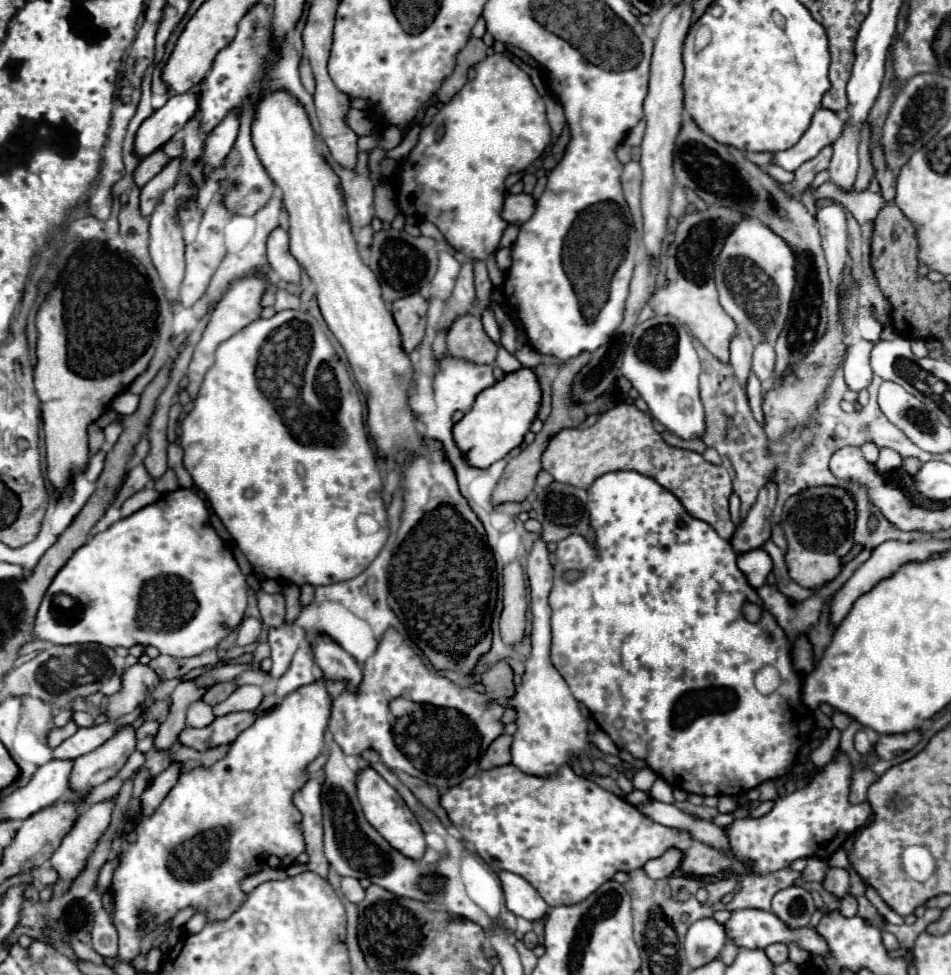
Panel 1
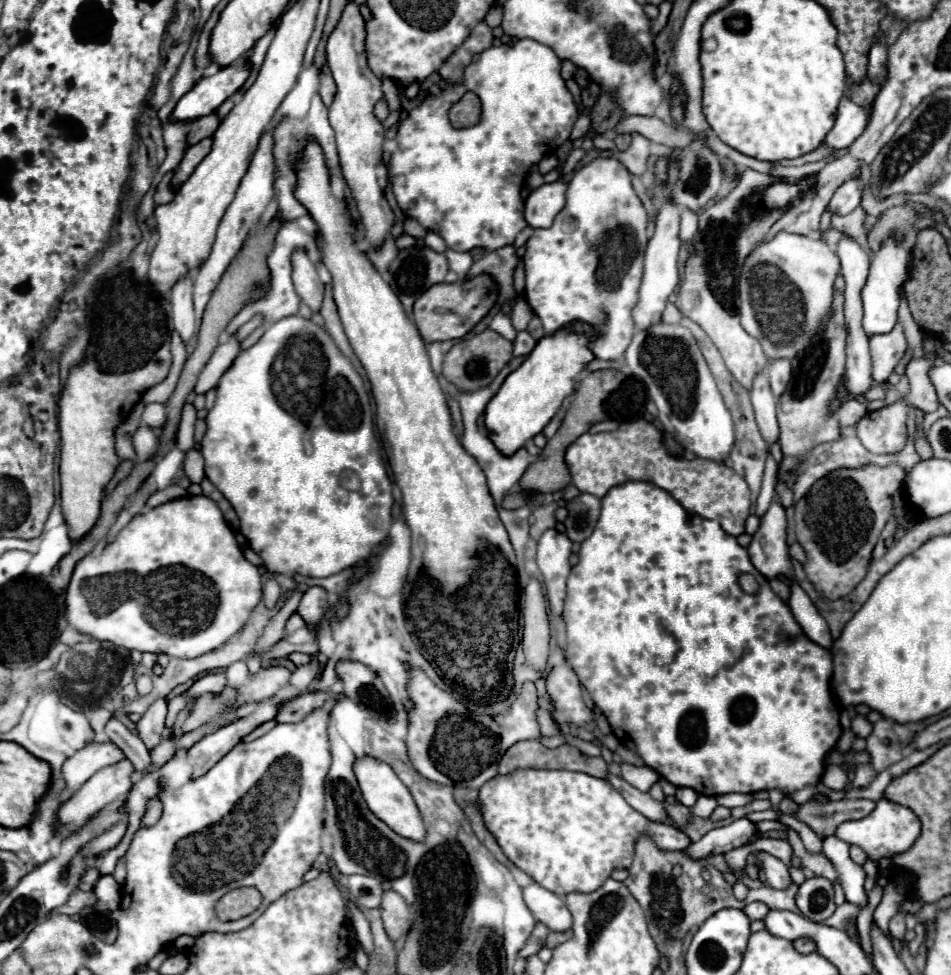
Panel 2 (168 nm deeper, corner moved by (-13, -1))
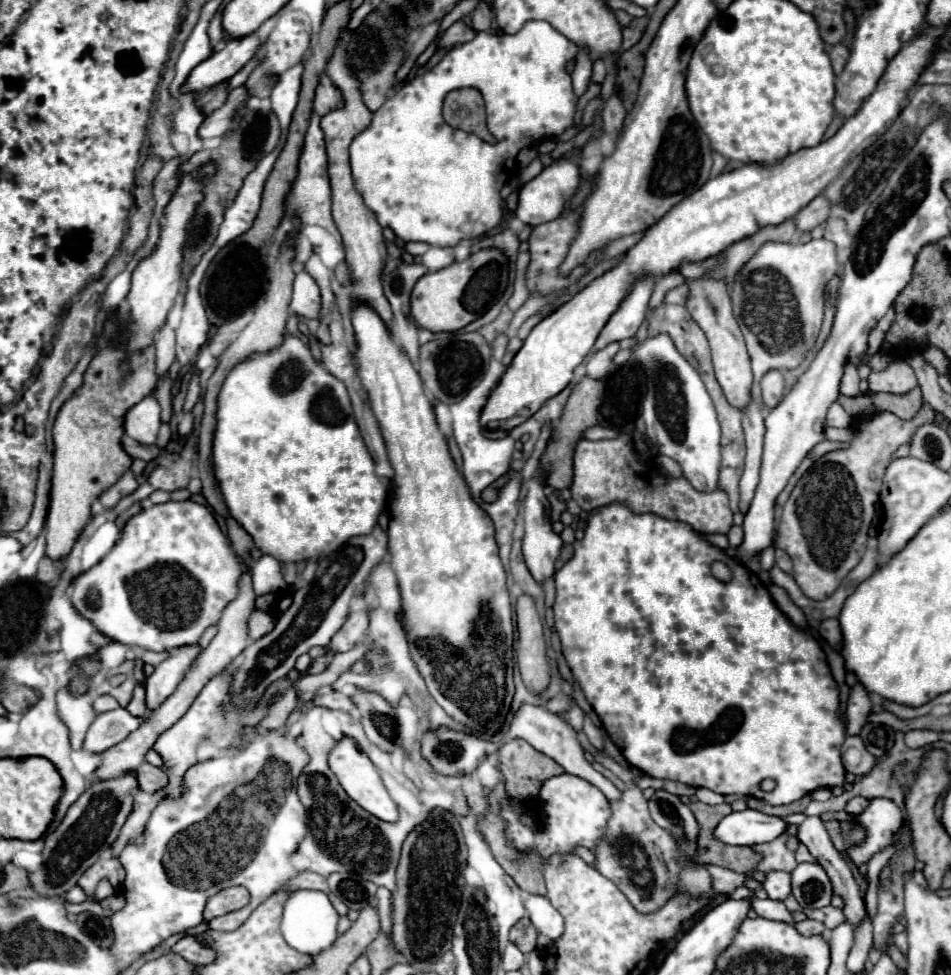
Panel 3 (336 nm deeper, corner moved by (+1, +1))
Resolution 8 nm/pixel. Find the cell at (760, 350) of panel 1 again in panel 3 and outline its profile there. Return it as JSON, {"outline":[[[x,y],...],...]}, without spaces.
{"outline":[[[770,370],[768,374],[764,374],[762,382],[760,382],[760,388],[762,388],[762,398],[764,398],[764,404],[768,408],[774,408],[778,406],[778,402],[782,402],[784,398],[784,376],[780,370]]]}

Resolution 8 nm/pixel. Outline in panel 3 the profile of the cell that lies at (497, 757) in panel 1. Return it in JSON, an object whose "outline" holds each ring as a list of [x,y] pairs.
{"outline":[[[514,738],[510,740],[508,744],[504,744],[500,750],[498,750],[498,766],[506,778],[506,790],[512,798],[520,800],[520,802],[526,802],[526,800],[532,800],[538,796],[538,790],[542,786],[542,782],[546,782],[548,778],[552,776],[560,776],[564,774],[562,766],[558,766],[552,758],[548,758],[546,754],[534,750],[526,740],[522,738]]]}

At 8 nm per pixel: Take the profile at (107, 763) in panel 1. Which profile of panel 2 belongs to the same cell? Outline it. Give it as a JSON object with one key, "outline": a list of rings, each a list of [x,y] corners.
{"outline":[[[158,698],[136,722],[136,734],[146,746],[156,746],[162,740],[164,718],[166,718],[166,698]]]}

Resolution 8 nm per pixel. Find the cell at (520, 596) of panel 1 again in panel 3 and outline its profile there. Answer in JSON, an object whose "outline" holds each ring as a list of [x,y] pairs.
{"outline":[[[520,596],[516,604],[518,622],[518,668],[526,688],[540,696],[550,684],[550,666],[546,658],[546,642],[540,616],[530,596]]]}

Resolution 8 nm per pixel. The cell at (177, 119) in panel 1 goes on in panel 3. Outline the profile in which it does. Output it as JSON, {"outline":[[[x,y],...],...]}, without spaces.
{"outline":[[[258,34],[228,40],[220,52],[214,52],[210,58],[206,58],[192,70],[190,78],[182,86],[182,92],[204,90],[232,78],[258,52],[260,46],[262,40],[258,38]]]}

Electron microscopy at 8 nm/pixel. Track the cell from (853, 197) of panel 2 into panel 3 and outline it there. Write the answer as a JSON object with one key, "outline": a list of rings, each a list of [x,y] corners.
{"outline":[[[818,196],[814,198],[808,206],[804,206],[796,218],[794,218],[794,224],[796,224],[796,234],[802,234],[802,232],[810,232],[814,230],[818,224],[822,224],[826,218],[828,218],[828,210],[830,210],[830,204],[824,196]]]}

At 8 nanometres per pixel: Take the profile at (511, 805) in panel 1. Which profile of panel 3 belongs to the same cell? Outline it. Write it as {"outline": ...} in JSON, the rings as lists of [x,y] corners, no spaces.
{"outline":[[[562,774],[546,780],[538,798],[532,800],[532,804],[528,804],[536,818],[540,818],[542,804],[544,804],[544,826],[540,826],[538,830],[530,830],[528,826],[524,826],[518,820],[518,814],[512,810],[512,806],[502,808],[502,818],[506,820],[506,834],[510,846],[522,852],[536,850],[536,854],[546,862],[554,852],[574,852],[576,846],[594,848],[606,834],[606,822],[610,818],[608,798],[596,786],[578,776]]]}

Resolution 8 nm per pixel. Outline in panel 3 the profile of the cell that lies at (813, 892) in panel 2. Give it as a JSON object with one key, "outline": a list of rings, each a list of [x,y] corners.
{"outline":[[[802,862],[792,872],[792,894],[802,908],[824,908],[832,898],[832,882],[818,862]]]}

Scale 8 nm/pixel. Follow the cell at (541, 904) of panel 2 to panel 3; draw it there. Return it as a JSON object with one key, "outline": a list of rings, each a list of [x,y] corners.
{"outline":[[[524,894],[524,906],[528,912],[528,918],[536,926],[536,930],[550,940],[558,940],[564,930],[564,918],[558,914],[558,910],[550,904],[546,896],[534,896],[534,894]]]}

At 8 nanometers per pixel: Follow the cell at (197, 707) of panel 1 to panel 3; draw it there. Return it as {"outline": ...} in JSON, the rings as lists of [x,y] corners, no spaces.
{"outline":[[[116,708],[110,712],[100,714],[84,740],[84,748],[90,752],[104,752],[108,748],[112,748],[114,744],[118,744],[120,740],[124,740],[130,732],[134,732],[144,720],[132,716],[126,708]]]}

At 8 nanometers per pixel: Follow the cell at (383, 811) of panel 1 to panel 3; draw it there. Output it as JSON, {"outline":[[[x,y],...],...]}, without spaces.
{"outline":[[[344,736],[342,740],[338,740],[334,744],[334,748],[330,750],[330,756],[328,756],[328,766],[330,770],[336,774],[340,786],[346,790],[346,794],[356,802],[360,804],[366,812],[374,814],[376,818],[380,820],[386,820],[386,822],[396,822],[398,820],[398,808],[394,804],[394,800],[390,798],[386,786],[382,784],[382,778],[376,770],[376,766],[372,764],[372,760],[356,746],[356,742],[350,738],[350,736]]]}

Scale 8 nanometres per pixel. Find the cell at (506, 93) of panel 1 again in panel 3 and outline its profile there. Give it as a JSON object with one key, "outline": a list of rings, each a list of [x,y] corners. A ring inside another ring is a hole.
{"outline":[[[534,20],[534,22],[526,22],[522,26],[520,32],[512,34],[512,36],[506,36],[506,34],[490,34],[490,32],[478,32],[474,40],[466,42],[466,44],[460,44],[460,46],[454,46],[448,50],[448,54],[428,72],[424,74],[418,74],[414,80],[410,82],[404,82],[398,92],[394,96],[390,96],[374,114],[372,114],[372,122],[366,130],[362,130],[354,142],[350,144],[350,164],[352,164],[352,174],[354,174],[354,186],[356,190],[360,192],[360,196],[364,198],[364,204],[366,208],[378,218],[378,224],[382,228],[392,228],[394,234],[404,240],[404,242],[426,242],[426,244],[440,244],[440,246],[454,246],[458,244],[460,240],[470,240],[470,238],[476,238],[480,234],[486,234],[490,232],[494,226],[498,226],[504,218],[504,208],[502,208],[502,198],[500,198],[500,192],[498,188],[502,188],[502,184],[506,182],[506,174],[504,174],[504,160],[514,160],[514,156],[518,156],[518,152],[522,150],[522,146],[526,144],[532,144],[532,142],[540,142],[544,138],[556,138],[560,136],[566,128],[572,126],[574,122],[574,108],[576,108],[576,100],[578,96],[574,94],[572,90],[572,78],[566,70],[566,64],[578,54],[578,46],[574,42],[570,42],[564,34],[560,34],[550,22],[544,22],[544,20]],[[456,88],[478,88],[484,96],[484,102],[486,102],[486,114],[488,114],[488,130],[490,134],[496,138],[492,144],[490,142],[484,142],[480,140],[476,134],[468,134],[464,130],[458,130],[458,128],[450,128],[444,118],[442,118],[442,102],[446,98],[446,94],[450,90],[456,90]]]}

